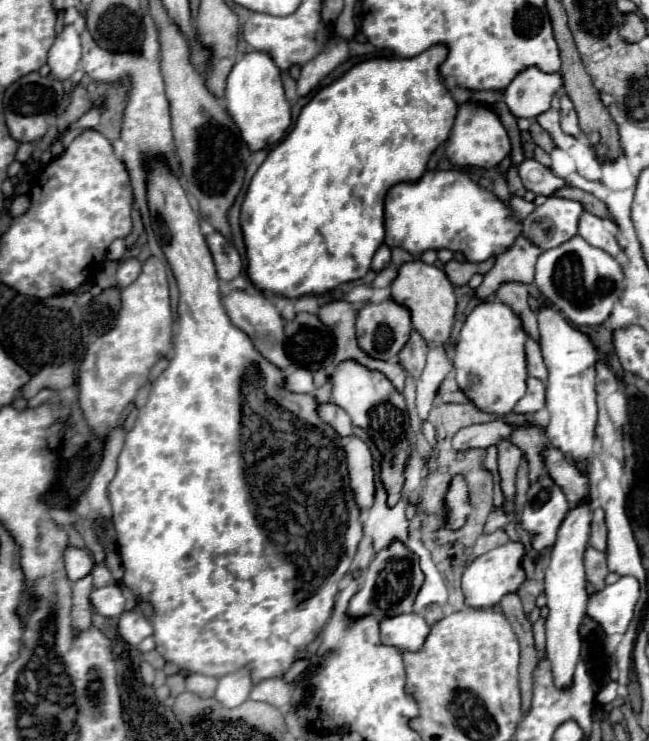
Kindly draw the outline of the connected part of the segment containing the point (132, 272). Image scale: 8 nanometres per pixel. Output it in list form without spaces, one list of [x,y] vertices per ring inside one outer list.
[[[130,258],[130,260],[122,262],[122,264],[118,266],[118,270],[116,270],[116,280],[118,280],[118,286],[120,286],[120,288],[130,286],[130,284],[138,278],[140,270],[142,270],[142,262],[140,262],[138,258]]]

